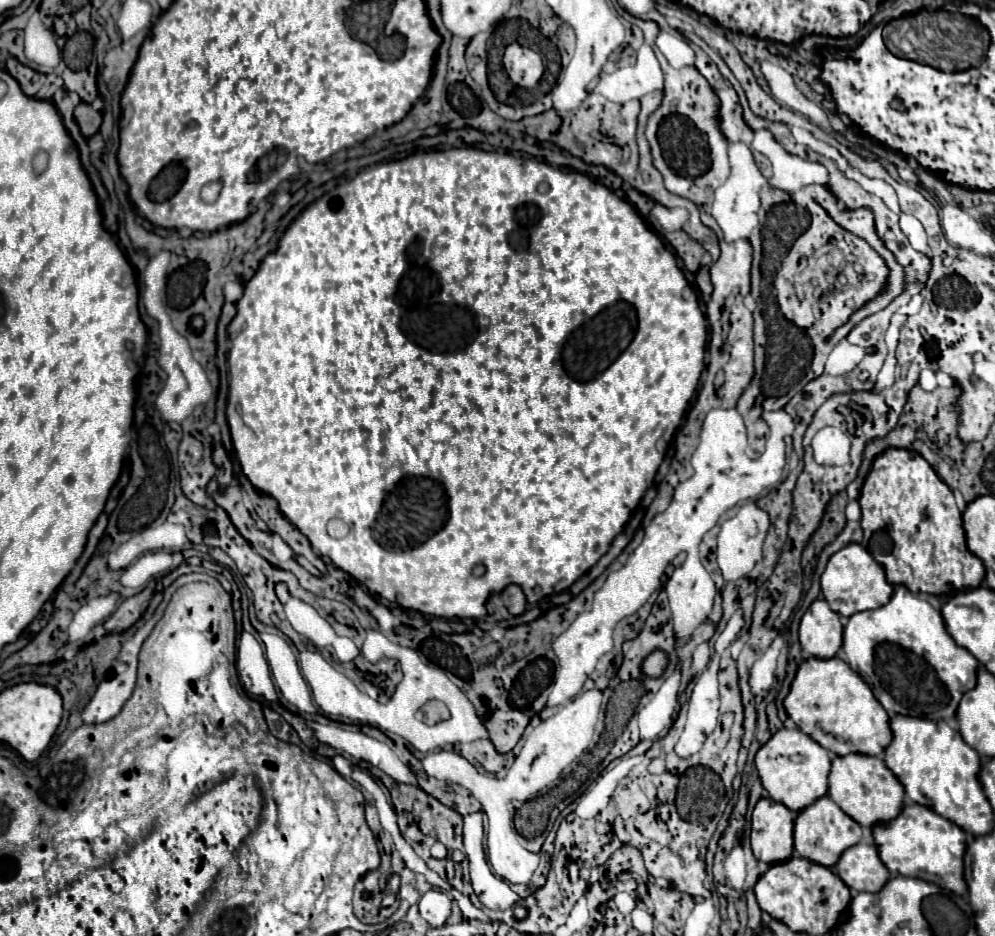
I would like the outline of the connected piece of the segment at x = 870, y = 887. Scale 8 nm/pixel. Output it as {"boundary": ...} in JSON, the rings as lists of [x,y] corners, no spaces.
{"boundary":[[[863,842],[847,848],[833,870],[853,892],[879,892],[891,876],[887,868],[883,868],[875,846]]]}

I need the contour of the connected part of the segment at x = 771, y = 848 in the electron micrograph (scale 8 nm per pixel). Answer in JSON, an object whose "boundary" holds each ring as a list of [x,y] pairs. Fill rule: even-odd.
{"boundary":[[[761,798],[753,810],[753,820],[751,820],[751,846],[755,858],[765,862],[767,866],[779,864],[779,860],[789,860],[793,856],[791,832],[793,832],[791,810],[771,798]]]}

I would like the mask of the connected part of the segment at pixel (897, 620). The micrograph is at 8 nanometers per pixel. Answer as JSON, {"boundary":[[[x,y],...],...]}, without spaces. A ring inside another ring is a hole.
{"boundary":[[[897,586],[891,600],[867,612],[857,612],[849,618],[843,630],[843,654],[853,672],[857,672],[871,688],[889,716],[919,716],[927,720],[953,720],[959,700],[977,684],[979,660],[965,648],[957,646],[949,636],[943,616],[929,602],[911,594],[905,586]]]}

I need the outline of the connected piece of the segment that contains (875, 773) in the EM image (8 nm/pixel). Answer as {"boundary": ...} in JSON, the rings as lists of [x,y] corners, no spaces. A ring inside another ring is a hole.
{"boundary":[[[847,754],[833,758],[829,774],[829,798],[835,800],[835,804],[839,804],[839,808],[857,824],[871,828],[875,820],[891,820],[891,816],[903,808],[905,788],[879,756]]]}

